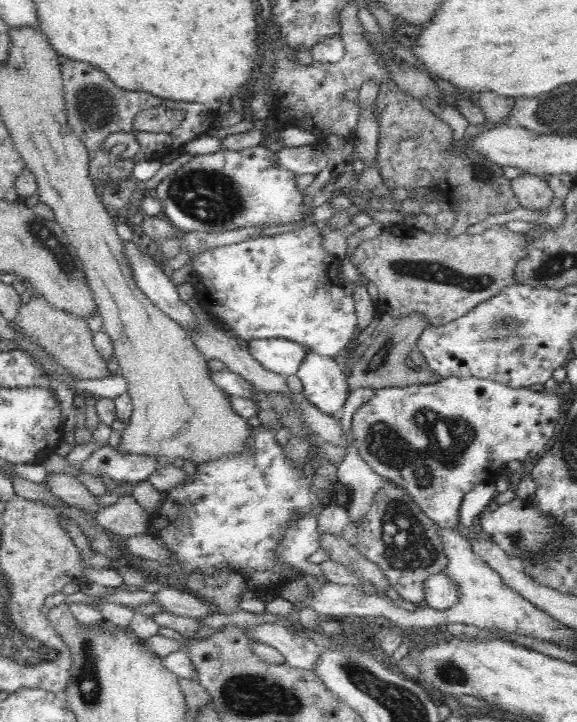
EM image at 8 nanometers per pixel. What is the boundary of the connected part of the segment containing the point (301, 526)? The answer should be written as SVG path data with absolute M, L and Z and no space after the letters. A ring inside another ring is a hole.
M317 508L310 514L296 520L280 540L276 548L276 558L282 559L288 566L296 567L304 576L322 576L319 564L311 563L308 556L312 556L320 548L320 533L317 529ZM318 572L318 574L316 574Z

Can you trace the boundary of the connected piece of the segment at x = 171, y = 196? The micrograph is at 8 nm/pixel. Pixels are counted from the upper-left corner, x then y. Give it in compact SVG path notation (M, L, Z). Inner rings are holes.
M263 143L244 149L224 149L214 153L195 155L186 164L165 176L156 186L156 196L162 204L162 215L170 218L176 229L200 230L200 232L226 232L235 228L279 226L296 222L308 216L304 208L302 192L296 188L296 174L275 164L277 146Z

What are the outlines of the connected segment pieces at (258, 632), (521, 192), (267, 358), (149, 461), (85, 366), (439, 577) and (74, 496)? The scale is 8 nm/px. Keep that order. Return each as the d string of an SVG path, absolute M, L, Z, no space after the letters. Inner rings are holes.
M260 623L246 627L245 635L250 640L259 640L260 643L268 644L276 648L285 658L285 663L294 668L312 671L317 665L319 648L314 641L294 635L291 629L276 623Z
M524 173L512 179L511 187L520 206L530 210L546 208L555 197L552 188L542 176L530 173Z
M282 338L253 339L248 343L250 355L266 370L282 375L298 374L308 352L303 345Z
M108 445L94 452L79 469L84 475L106 474L114 480L126 483L146 480L158 466L158 458L153 455L122 455Z
M34 293L25 305L21 305L15 324L32 342L44 348L58 365L64 367L76 379L94 380L111 377L107 361L95 348L94 333L90 331L85 319L60 311L50 304L45 296Z
M446 571L429 576L425 582L425 605L436 610L452 608L460 601L460 592Z
M50 473L45 484L49 491L62 502L78 507L86 512L96 512L102 506L96 503L95 494L92 494L84 483L69 474Z

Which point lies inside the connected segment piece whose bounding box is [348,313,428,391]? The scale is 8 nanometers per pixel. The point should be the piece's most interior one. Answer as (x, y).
(383, 365)

